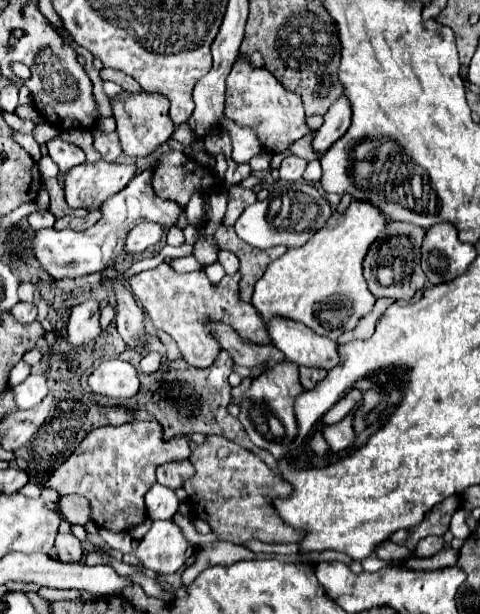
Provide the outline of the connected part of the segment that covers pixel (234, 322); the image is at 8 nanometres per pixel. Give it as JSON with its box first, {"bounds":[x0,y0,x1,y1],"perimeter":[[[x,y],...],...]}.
{"bounds":[130,264,270,368],"perimeter":[[[160,264],[152,270],[134,274],[130,278],[130,288],[136,302],[142,304],[142,308],[148,312],[154,328],[170,334],[176,340],[180,352],[184,354],[184,360],[196,368],[208,368],[218,358],[222,346],[218,338],[206,328],[206,322],[228,324],[246,342],[270,344],[266,324],[256,308],[238,298],[238,282],[240,272],[234,276],[224,276],[218,284],[212,284],[204,270],[178,274],[170,264]]]}

